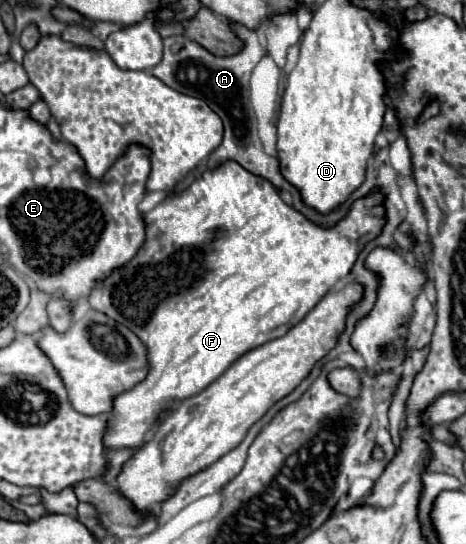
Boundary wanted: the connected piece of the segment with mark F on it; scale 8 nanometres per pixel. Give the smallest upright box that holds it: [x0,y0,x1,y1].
[89,161,383,449]

